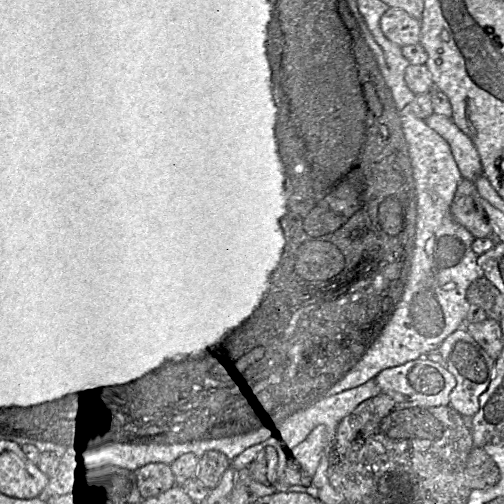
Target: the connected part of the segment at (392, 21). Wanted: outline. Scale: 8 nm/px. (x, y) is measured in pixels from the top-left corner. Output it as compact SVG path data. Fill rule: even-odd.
M388 8L380 21L384 35L400 47L420 43L421 23L399 8Z

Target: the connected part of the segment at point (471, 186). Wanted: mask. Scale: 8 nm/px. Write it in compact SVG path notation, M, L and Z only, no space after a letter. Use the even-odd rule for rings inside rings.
M462 178L451 204L451 214L454 220L465 227L474 238L492 235L492 228L483 207L479 206L479 198L482 197L475 183Z

